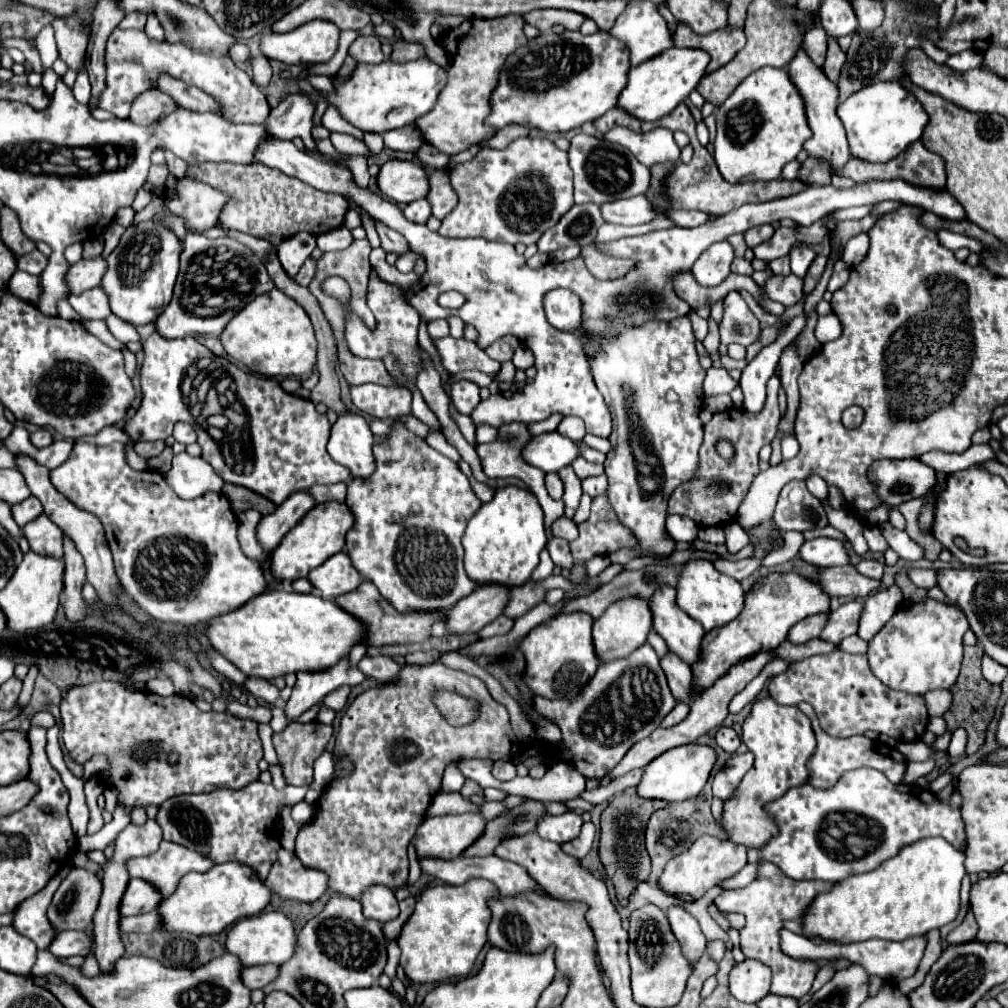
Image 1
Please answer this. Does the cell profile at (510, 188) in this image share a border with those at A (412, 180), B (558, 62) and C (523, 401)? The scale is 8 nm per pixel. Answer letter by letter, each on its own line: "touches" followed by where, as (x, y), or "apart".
A: apart
B: touches (542, 133)
C: touches (475, 237)

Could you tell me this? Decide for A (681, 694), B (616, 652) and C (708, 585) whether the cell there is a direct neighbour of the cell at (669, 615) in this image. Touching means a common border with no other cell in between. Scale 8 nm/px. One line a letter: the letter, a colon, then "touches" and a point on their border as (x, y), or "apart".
A: touches (679, 656)
B: touches (650, 612)
C: touches (687, 613)

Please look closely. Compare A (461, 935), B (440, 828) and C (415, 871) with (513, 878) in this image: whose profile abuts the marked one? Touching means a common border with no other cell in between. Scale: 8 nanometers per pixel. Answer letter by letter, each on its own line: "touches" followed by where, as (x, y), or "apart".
A: touches (472, 880)
B: touches (439, 858)
C: touches (420, 866)

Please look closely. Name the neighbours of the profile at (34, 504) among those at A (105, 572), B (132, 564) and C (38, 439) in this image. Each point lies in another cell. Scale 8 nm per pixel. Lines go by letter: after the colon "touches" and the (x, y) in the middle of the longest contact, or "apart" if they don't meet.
A: touches (39, 501)
B: apart
C: apart

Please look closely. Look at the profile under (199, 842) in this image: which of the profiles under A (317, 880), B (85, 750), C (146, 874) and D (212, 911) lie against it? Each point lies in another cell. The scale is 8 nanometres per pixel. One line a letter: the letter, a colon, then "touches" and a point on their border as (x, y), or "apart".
A: touches (273, 864)
B: touches (209, 791)
C: touches (190, 849)
D: touches (243, 865)

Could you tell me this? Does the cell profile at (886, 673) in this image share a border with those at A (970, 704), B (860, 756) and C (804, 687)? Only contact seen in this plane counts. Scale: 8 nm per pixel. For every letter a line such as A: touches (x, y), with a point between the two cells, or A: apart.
A: touches (960, 667)
B: apart
C: touches (887, 685)

